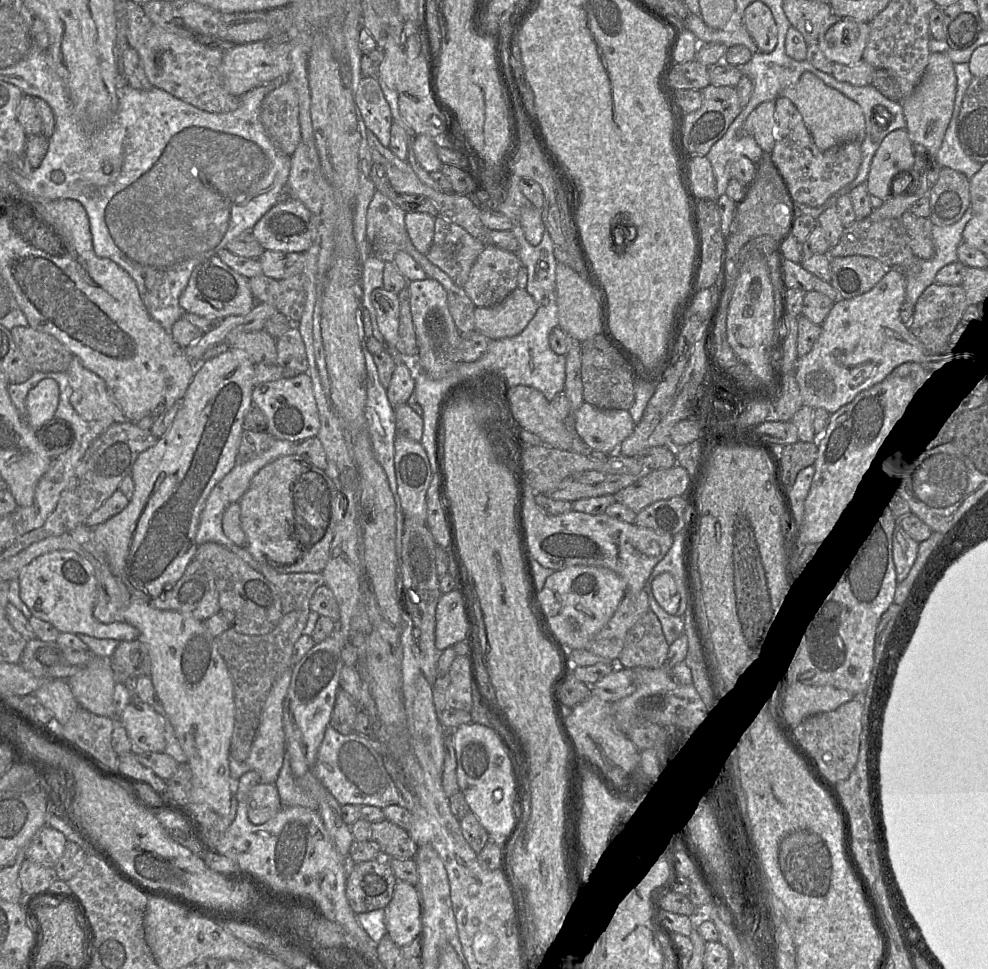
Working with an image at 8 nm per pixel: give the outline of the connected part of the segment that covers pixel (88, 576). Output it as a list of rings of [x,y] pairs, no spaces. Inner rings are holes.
[[[55,550],[38,556],[20,572],[20,598],[32,616],[51,623],[60,632],[85,634],[119,642],[139,639],[139,631],[129,623],[102,623],[93,616],[97,582],[92,564],[74,551]]]

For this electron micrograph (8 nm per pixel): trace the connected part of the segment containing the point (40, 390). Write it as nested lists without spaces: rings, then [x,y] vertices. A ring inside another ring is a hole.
[[[43,379],[26,398],[26,423],[35,431],[55,417],[59,404],[59,385],[54,379]]]

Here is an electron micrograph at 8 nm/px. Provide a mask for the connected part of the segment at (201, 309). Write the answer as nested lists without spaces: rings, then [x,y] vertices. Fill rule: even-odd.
[[[215,255],[194,268],[179,298],[179,305],[184,312],[205,318],[223,319],[227,316],[249,313],[253,308],[253,295],[248,278],[233,270]]]

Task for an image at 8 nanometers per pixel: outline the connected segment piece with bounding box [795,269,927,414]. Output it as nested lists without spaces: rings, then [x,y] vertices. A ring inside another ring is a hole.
[[[889,269],[870,291],[834,304],[812,350],[795,363],[804,405],[834,413],[860,392],[883,381],[897,366],[906,362],[925,363],[926,347],[900,317],[906,288],[904,274]]]

